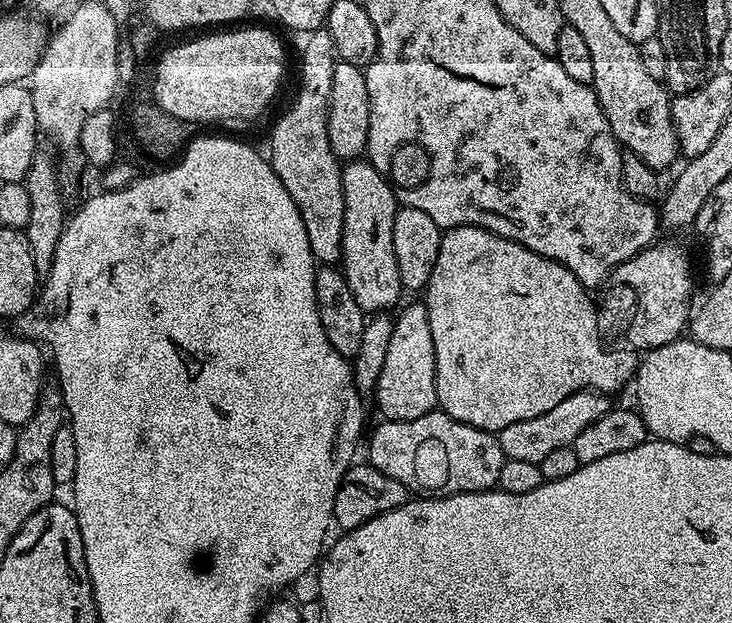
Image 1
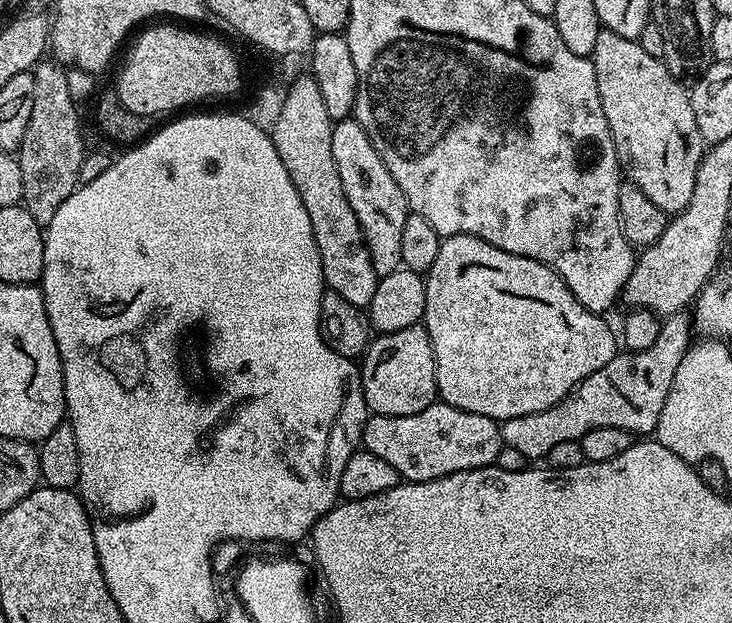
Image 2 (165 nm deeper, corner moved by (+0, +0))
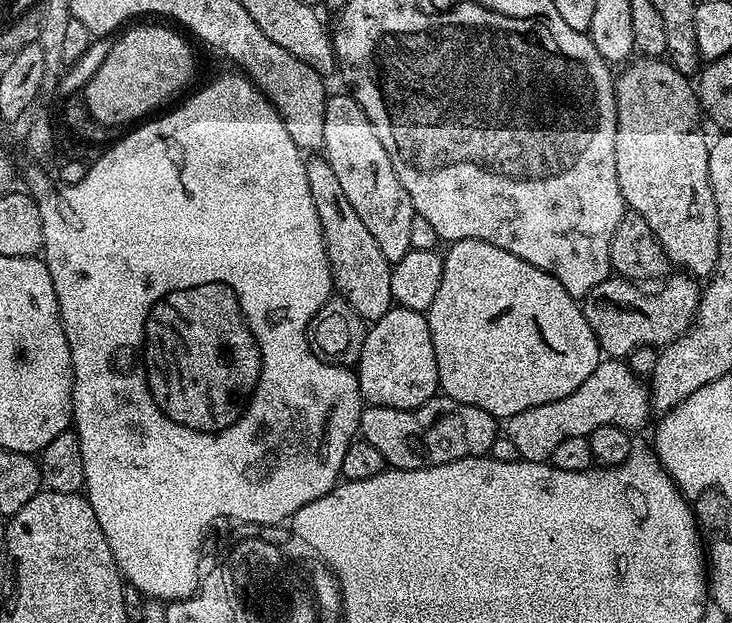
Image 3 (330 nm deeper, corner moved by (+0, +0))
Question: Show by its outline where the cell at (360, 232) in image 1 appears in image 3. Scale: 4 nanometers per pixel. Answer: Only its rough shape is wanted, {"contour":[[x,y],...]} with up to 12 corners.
{"contour":[[328,97],[322,156],[389,264],[416,211],[370,118]]}

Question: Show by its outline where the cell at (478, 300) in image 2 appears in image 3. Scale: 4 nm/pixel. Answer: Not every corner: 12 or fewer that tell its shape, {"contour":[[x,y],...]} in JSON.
{"contour":[[456,242],[427,310],[443,395],[506,422],[598,345],[556,279]]}

